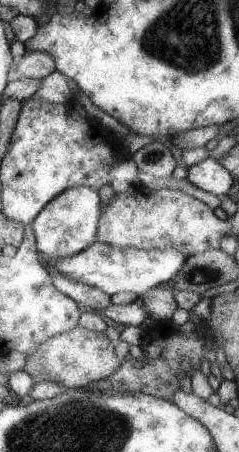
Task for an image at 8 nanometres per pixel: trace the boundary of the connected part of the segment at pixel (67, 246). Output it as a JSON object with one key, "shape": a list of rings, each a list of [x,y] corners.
{"shape":[[[72,187],[59,193],[31,220],[36,252],[61,259],[88,248],[96,238],[101,207],[97,191],[91,188]]]}

